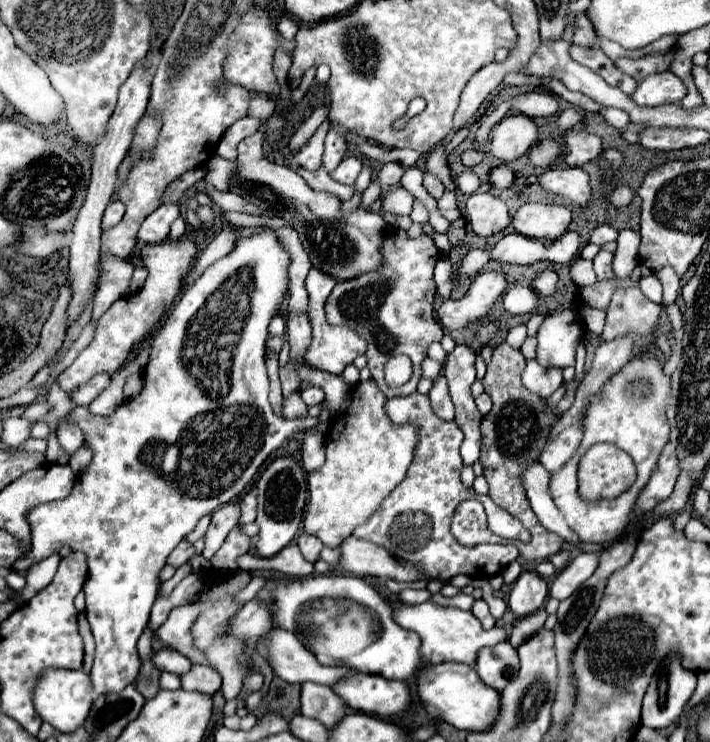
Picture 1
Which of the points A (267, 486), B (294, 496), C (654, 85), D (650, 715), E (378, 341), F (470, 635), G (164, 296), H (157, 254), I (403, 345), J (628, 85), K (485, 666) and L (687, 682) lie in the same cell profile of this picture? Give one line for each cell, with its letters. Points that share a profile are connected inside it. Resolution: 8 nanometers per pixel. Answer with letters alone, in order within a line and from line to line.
A B
C
D L
E I
F
G H
J
K

